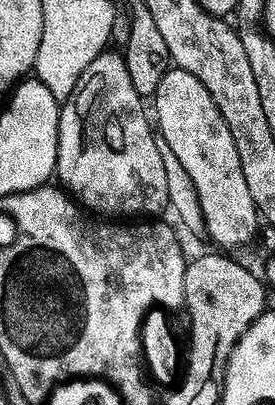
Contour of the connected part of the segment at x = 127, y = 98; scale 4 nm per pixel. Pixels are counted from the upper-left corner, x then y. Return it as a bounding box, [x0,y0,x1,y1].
[58,51,170,217]

